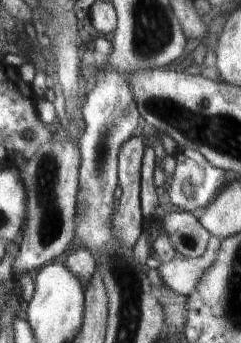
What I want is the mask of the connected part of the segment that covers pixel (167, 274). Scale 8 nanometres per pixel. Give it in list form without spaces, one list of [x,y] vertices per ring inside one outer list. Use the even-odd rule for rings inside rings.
[[[211,236],[208,250],[201,258],[188,259],[178,257],[171,261],[162,261],[159,267],[160,275],[164,283],[173,289],[177,295],[189,296],[203,273],[215,260],[217,249],[220,247],[221,239]]]

